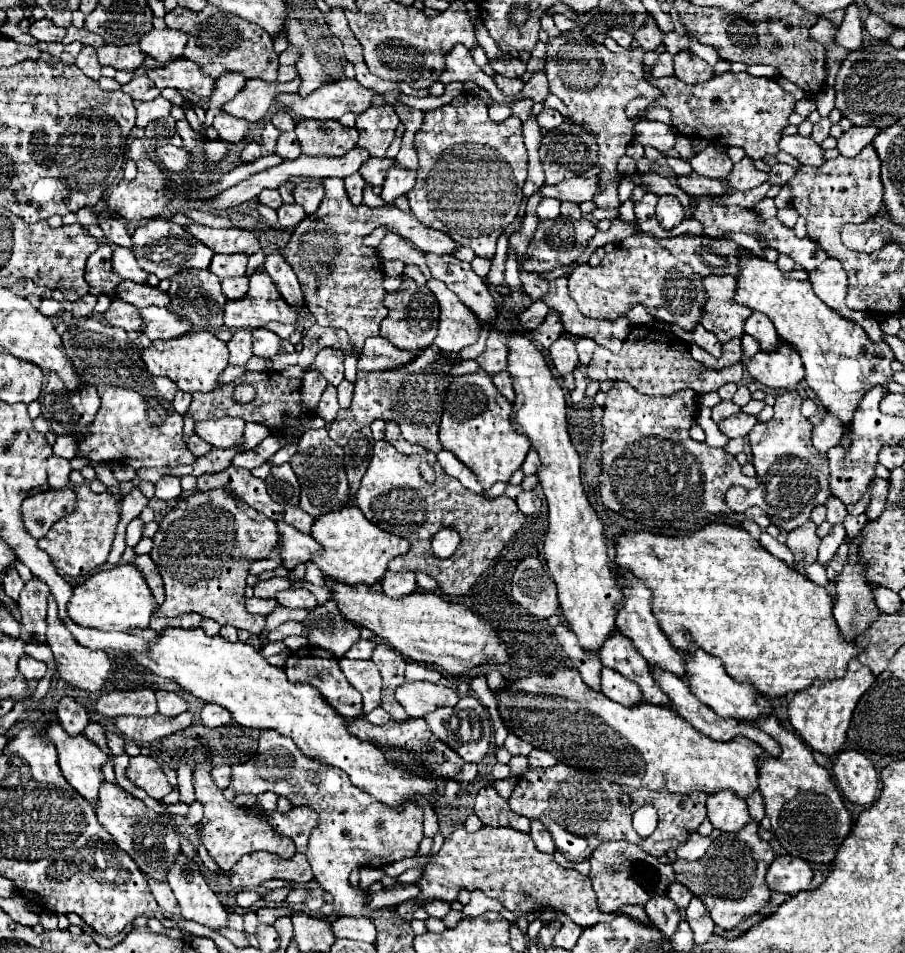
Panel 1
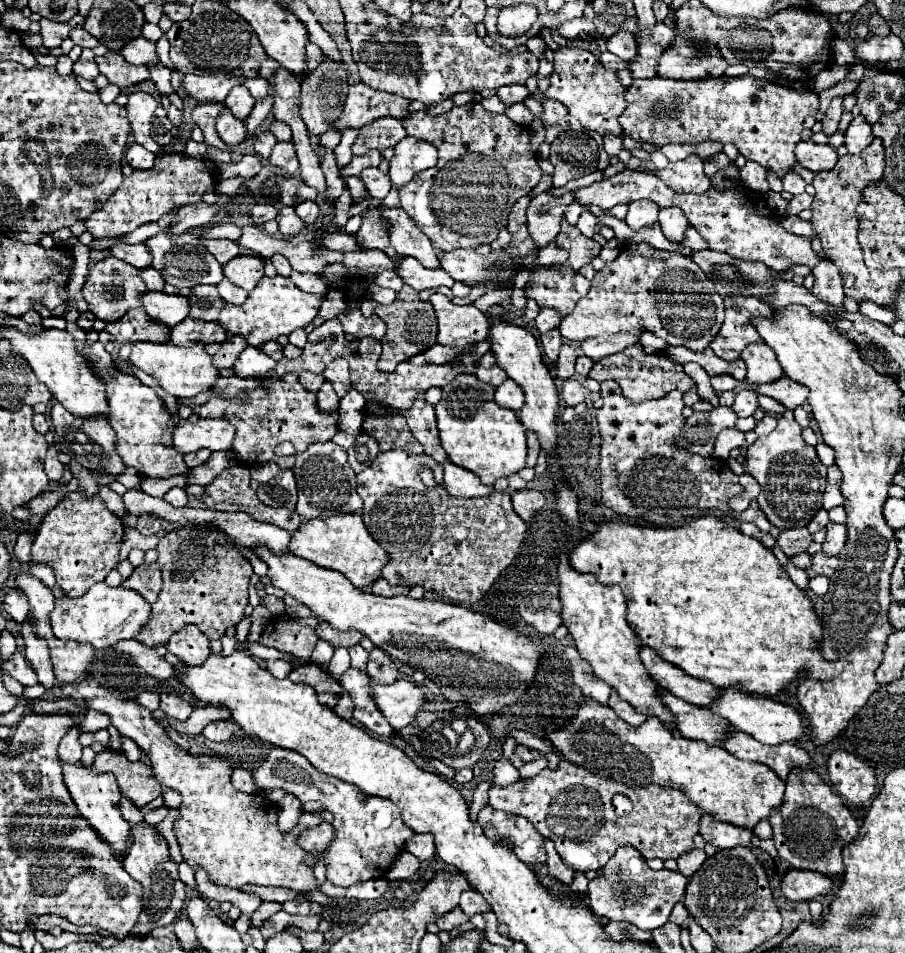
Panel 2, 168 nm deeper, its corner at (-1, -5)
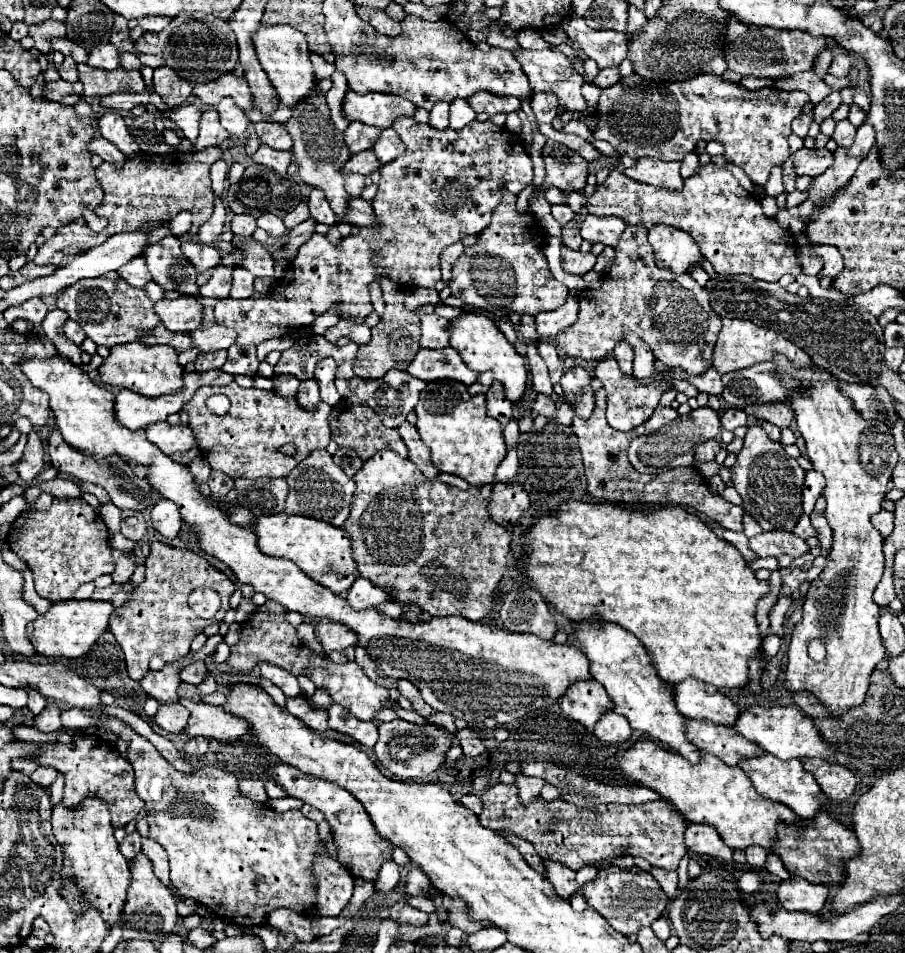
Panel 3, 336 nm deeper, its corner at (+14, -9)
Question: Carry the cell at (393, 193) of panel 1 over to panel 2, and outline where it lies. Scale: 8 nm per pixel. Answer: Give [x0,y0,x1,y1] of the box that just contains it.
[389,136,437,188]

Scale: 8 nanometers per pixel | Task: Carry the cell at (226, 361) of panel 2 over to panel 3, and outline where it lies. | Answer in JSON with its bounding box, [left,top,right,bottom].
[194,350,226,372]

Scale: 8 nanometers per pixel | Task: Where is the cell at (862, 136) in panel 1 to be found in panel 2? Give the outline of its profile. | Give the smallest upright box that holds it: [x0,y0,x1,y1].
[845,116,873,154]

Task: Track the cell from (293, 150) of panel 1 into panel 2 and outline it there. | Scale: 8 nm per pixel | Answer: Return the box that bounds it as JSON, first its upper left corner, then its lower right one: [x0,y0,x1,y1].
[269,142,299,174]

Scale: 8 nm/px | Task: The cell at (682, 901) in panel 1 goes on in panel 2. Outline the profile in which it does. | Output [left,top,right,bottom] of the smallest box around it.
[669,902,689,926]

